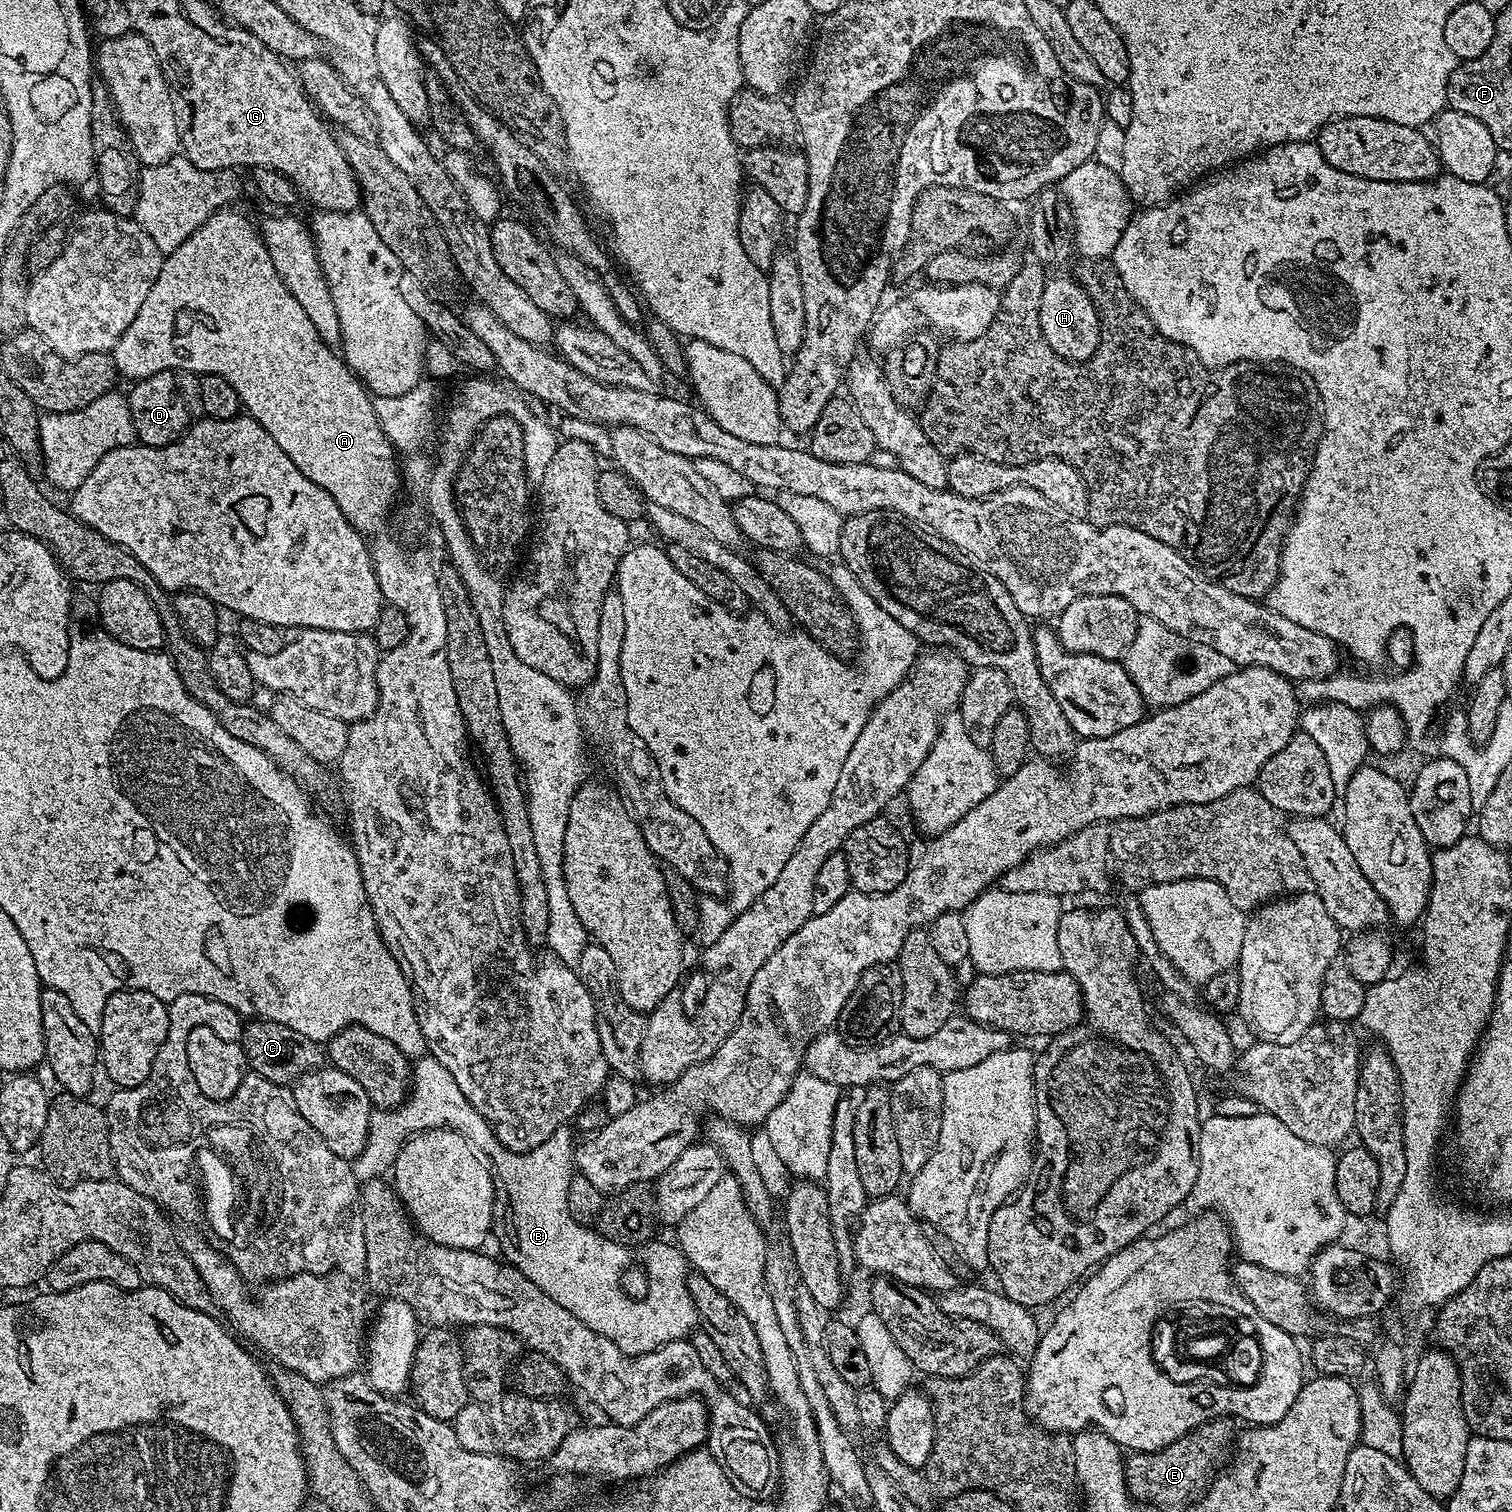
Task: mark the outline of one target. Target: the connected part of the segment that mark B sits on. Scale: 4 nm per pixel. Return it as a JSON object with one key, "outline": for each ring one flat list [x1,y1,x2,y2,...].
{"outline":[[431,1054,421,1055,412,1064,412,1083,403,1102,394,1108,373,1111,366,1134,366,1146,360,1157,351,1161,356,1179,361,1182,379,1180,385,1174,391,1173,404,1143,415,1133,429,1132,431,1128,452,1128,455,1132,461,1132,487,1157,494,1169,495,1179,504,1183,502,1196,508,1199,508,1209,504,1212,502,1227,508,1232,508,1240,516,1240,516,1261,512,1263,512,1267,520,1269,523,1276,528,1276,530,1282,550,1294,550,1298,554,1298,558,1306,566,1306,570,1314,586,1322,586,1326,601,1332,606,1338,615,1340,617,1346,625,1352,639,1354,661,1348,663,1344,672,1341,672,1312,696,1312,694,1298,690,1296,688,1289,690,1269,686,1261,680,1260,680,1252,674,1245,649,1242,639,1249,639,1263,644,1267,649,1289,646,1290,645,1299,629,1299,625,1297,621,1284,624,1272,630,1267,627,1258,629,1249,622,1244,610,1244,605,1236,594,1234,591,1227,578,1226,567,1212,566,1194,570,1179,568,1137,573,1132,571,1127,554,1130,554,1134,546,1138,544,1146,534,1146,534,1150,529,1152,510,1151,506,1146,502,1146,502,1142,498,1142,488,1120,482,1118,482,1114,474,1110,474,1106,470,1106,466,1094,462,1094,458,1082,454,1082,454,1074,450,1074,450,1070,446,1070,446,1066,442,1066,442,1062,438,1062]]}

